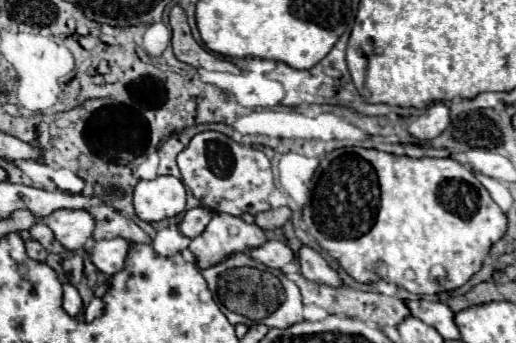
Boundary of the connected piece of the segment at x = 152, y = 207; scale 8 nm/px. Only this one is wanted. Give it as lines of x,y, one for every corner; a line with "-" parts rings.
158,176
150,182
140,180
134,188
134,208
144,222
172,218
186,208
186,188
174,176

